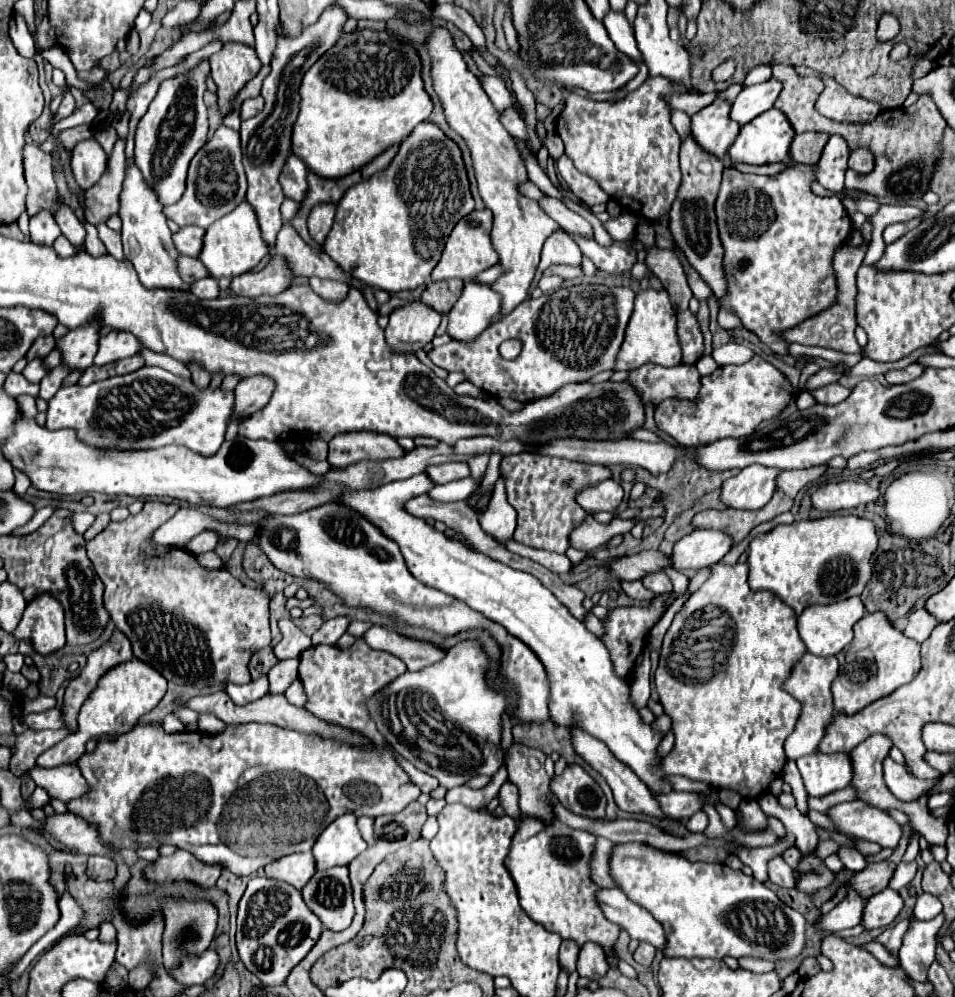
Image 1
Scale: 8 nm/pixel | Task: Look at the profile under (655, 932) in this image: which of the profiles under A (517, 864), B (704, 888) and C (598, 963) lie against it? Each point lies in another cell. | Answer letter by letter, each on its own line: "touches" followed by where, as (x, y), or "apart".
A: touches (602, 910)
B: touches (647, 910)
C: apart

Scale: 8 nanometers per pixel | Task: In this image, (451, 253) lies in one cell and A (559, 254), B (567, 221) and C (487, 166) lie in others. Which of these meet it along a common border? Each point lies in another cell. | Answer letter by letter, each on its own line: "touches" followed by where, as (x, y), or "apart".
A: apart
B: apart
C: touches (490, 234)

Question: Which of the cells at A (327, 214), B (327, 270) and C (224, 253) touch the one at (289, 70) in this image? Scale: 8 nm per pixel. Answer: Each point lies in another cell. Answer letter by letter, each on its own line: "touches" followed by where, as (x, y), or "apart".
A: apart
B: touches (276, 235)
C: touches (258, 224)

